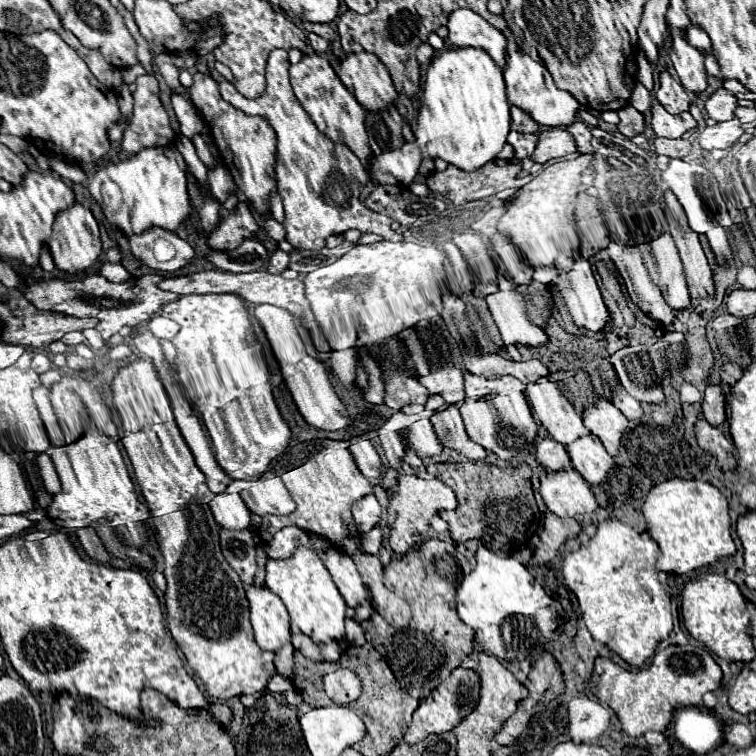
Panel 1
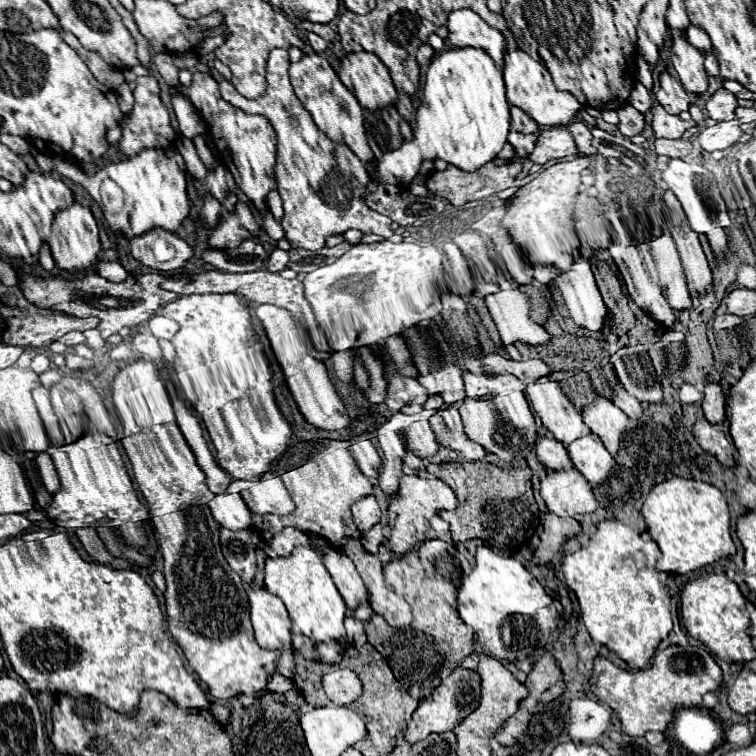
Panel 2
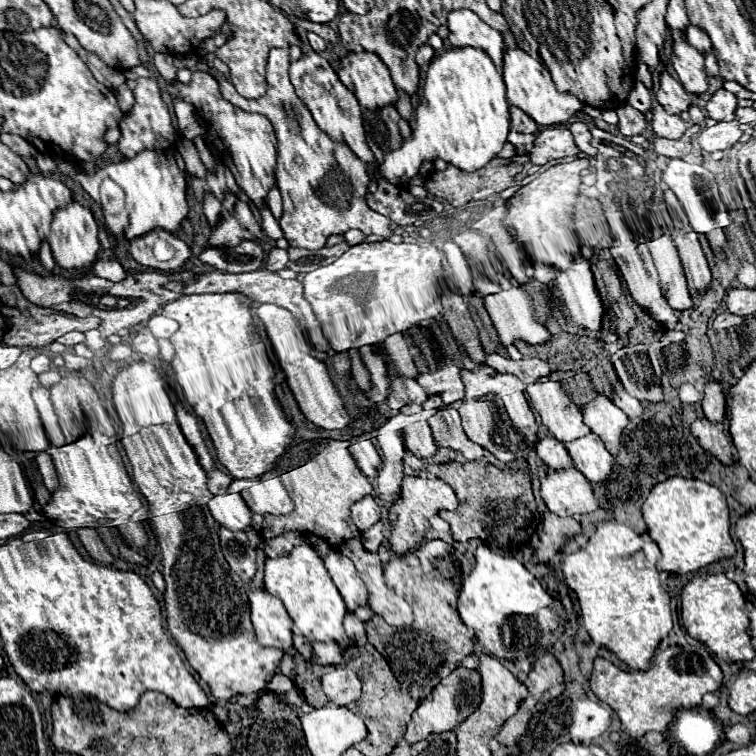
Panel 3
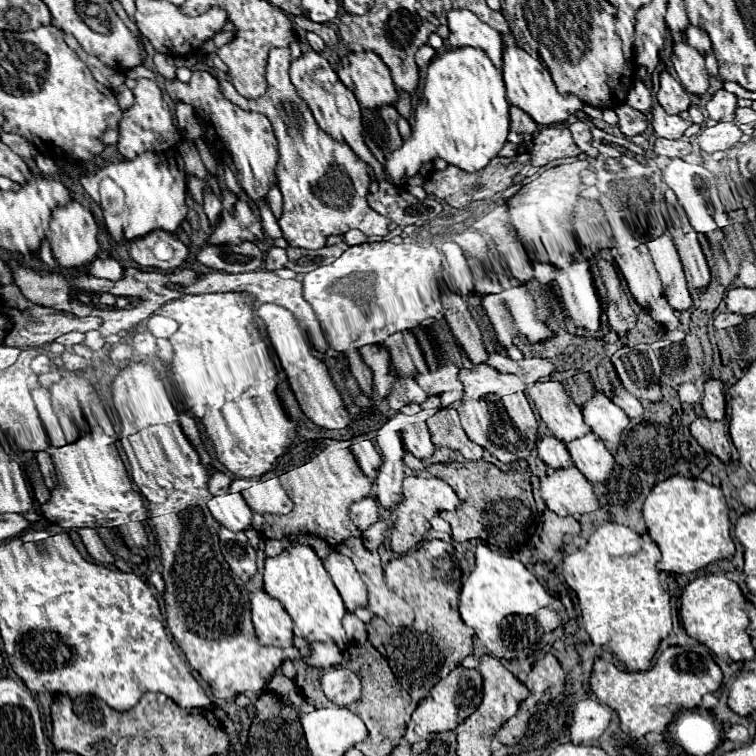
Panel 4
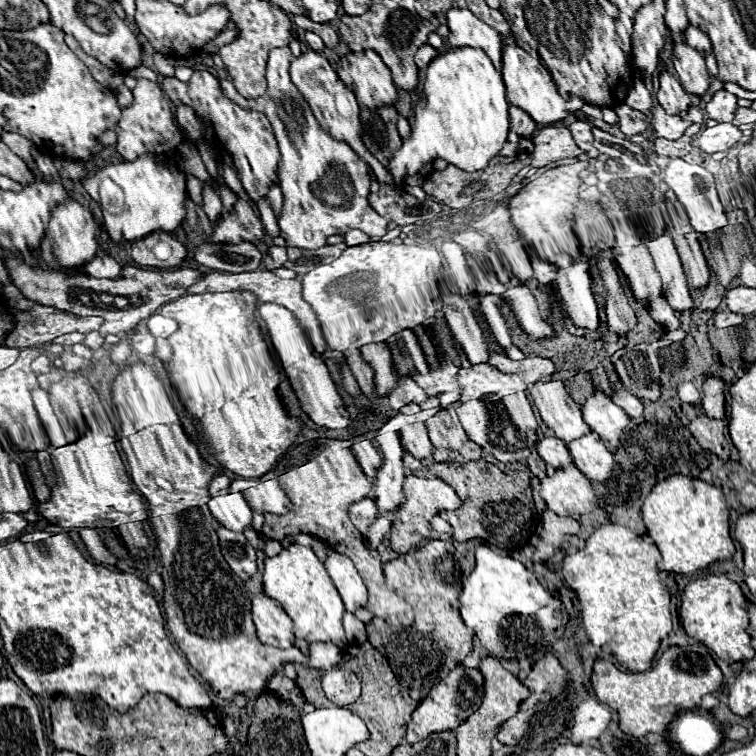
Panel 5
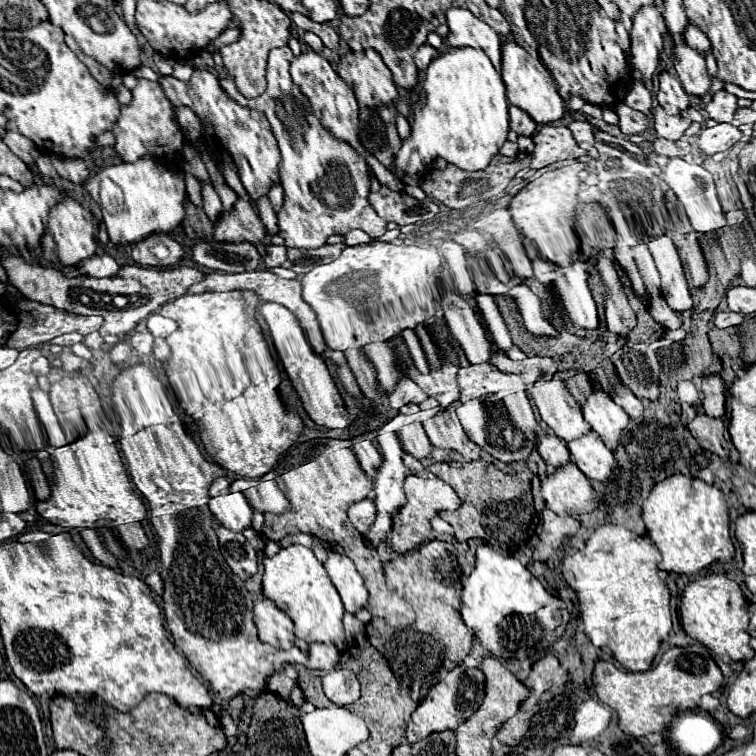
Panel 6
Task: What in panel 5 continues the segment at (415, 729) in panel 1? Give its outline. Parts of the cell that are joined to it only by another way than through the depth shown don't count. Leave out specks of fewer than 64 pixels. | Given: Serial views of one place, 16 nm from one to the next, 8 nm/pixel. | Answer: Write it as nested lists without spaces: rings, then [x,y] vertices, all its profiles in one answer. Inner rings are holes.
[[[462,664],[456,666],[444,680],[440,680],[430,694],[418,704],[412,714],[412,720],[406,730],[406,740],[410,744],[424,740],[432,732],[456,730],[474,710],[478,710],[482,702],[482,674],[476,668],[464,668]]]

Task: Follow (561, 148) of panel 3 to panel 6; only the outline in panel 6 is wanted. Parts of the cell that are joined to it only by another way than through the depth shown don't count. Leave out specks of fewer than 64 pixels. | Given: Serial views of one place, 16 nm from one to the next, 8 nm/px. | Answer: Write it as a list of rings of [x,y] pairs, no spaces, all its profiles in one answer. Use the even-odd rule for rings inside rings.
[[[546,124],[534,132],[534,152],[532,152],[532,168],[544,168],[558,160],[580,158],[586,152],[576,144],[572,132],[564,124]]]

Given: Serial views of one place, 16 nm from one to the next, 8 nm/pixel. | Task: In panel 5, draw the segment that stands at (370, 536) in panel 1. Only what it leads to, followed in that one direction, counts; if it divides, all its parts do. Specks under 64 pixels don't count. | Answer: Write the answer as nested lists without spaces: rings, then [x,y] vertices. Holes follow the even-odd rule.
[[[380,514],[378,520],[368,528],[368,532],[364,534],[364,544],[370,550],[376,550],[380,546],[380,542],[384,540],[384,534],[390,530],[390,520],[386,514]]]

